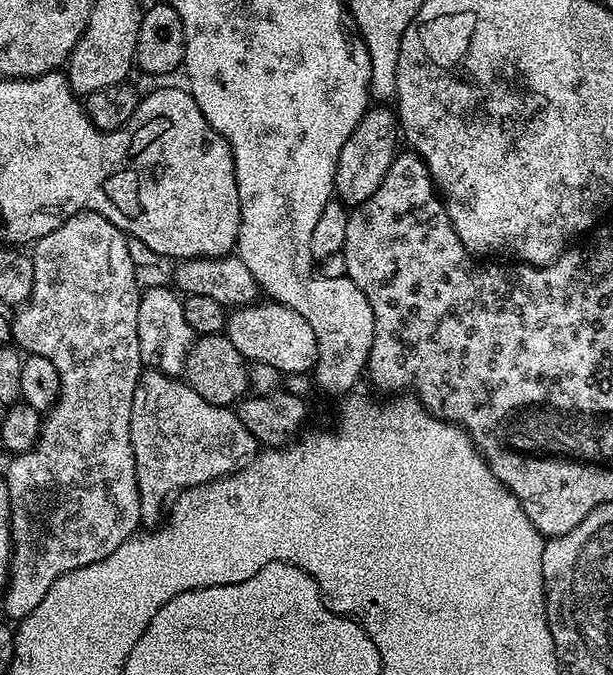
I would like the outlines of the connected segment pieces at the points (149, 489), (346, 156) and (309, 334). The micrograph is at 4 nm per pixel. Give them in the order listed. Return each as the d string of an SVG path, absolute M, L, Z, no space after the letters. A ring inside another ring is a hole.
M144 370L140 373L140 381L134 390L134 406L130 406L130 442L134 450L134 462L136 463L136 477L138 478L138 494L140 495L140 518L145 525L156 526L165 519L166 505L170 498L186 488L197 488L199 484L209 484L212 480L219 480L221 476L231 476L237 468L241 467L249 458L255 457L258 452L258 441L255 436L250 434L246 426L236 417L235 411L231 407L220 408L217 404L206 402L202 394L198 394L183 379L175 376L168 376L164 372L155 370Z
M372 106L358 122L354 134L346 138L346 146L338 154L334 192L339 203L355 206L366 202L378 186L382 186L382 178L386 178L386 170L390 170L392 159L398 155L398 116L391 107ZM380 107L380 108L376 108Z
M253 302L228 312L226 335L249 362L269 363L281 374L296 376L299 372L312 372L319 358L318 342L313 330L294 309L275 302Z

